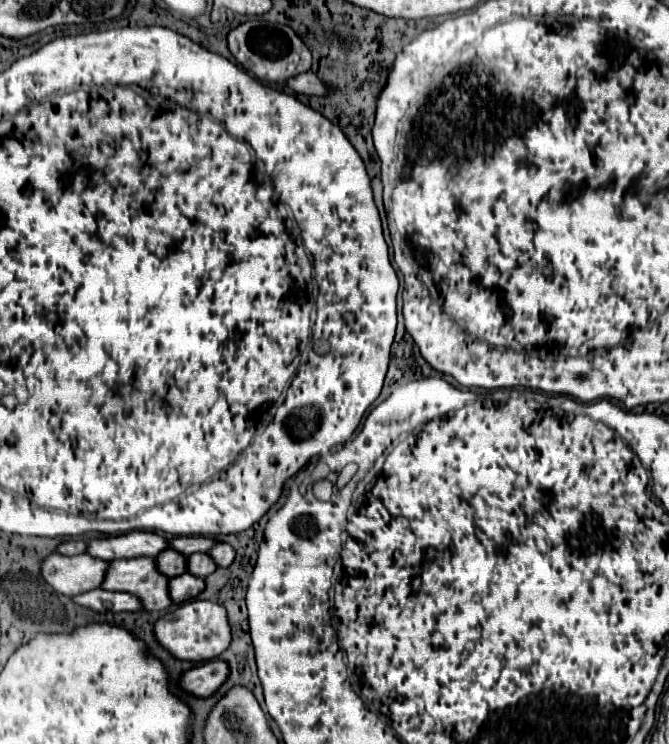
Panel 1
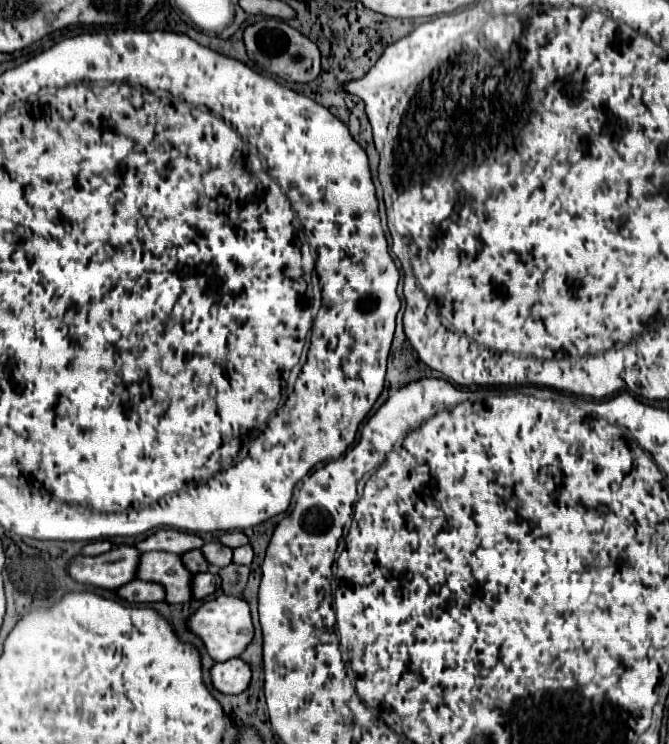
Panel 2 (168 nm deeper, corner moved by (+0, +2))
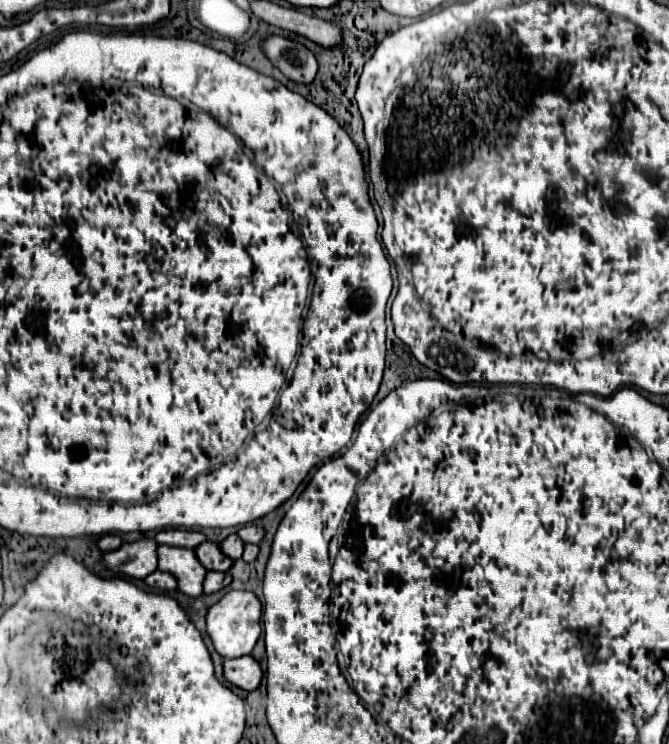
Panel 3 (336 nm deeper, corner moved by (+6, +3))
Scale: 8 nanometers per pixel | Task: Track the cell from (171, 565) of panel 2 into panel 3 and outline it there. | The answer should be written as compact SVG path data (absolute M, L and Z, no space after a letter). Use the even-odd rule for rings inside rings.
M160 545L158 547L158 569L174 573L178 579L178 589L190 597L202 595L202 583L206 577L206 569L198 561L194 549Z

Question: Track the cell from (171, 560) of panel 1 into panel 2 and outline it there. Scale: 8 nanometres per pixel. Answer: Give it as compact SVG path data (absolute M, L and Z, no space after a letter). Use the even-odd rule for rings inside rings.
M190 550L188 554L182 554L182 564L186 570L190 570L192 574L196 572L206 572L208 570L208 562L204 562L204 556L200 554L200 550Z

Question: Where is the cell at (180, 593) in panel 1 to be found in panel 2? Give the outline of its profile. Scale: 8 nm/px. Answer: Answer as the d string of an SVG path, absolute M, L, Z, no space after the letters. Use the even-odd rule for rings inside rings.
M208 570L204 574L194 574L192 576L192 596L194 598L206 598L212 592L220 588L220 576L216 570Z

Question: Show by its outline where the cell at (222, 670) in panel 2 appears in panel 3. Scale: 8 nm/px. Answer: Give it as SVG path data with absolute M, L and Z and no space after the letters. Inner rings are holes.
M242 655L224 661L224 675L230 683L240 689L254 691L260 687L262 681L262 667L252 655Z

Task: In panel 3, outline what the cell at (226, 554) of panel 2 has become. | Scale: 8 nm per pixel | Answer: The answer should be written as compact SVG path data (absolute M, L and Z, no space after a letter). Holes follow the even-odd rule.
M230 535L224 543L222 543L222 551L232 557L232 559L240 559L242 553L244 553L244 541L238 537L238 535Z

